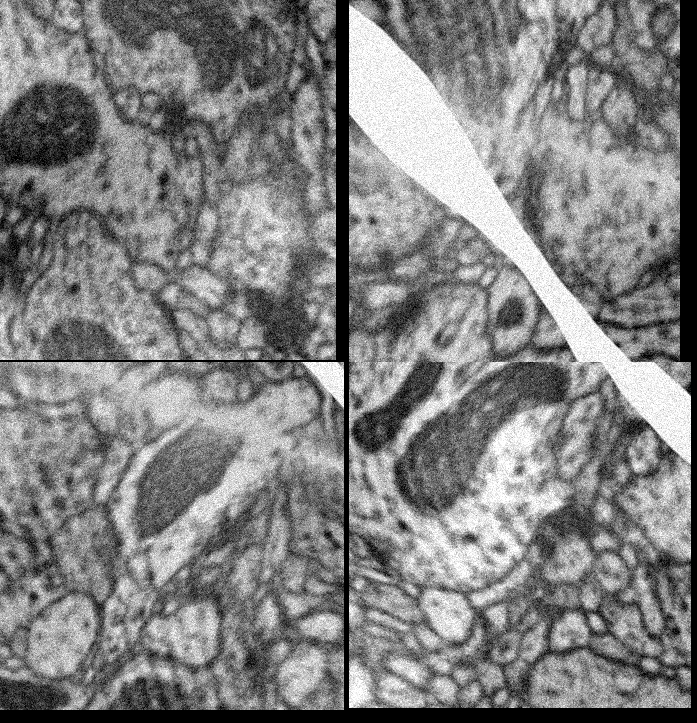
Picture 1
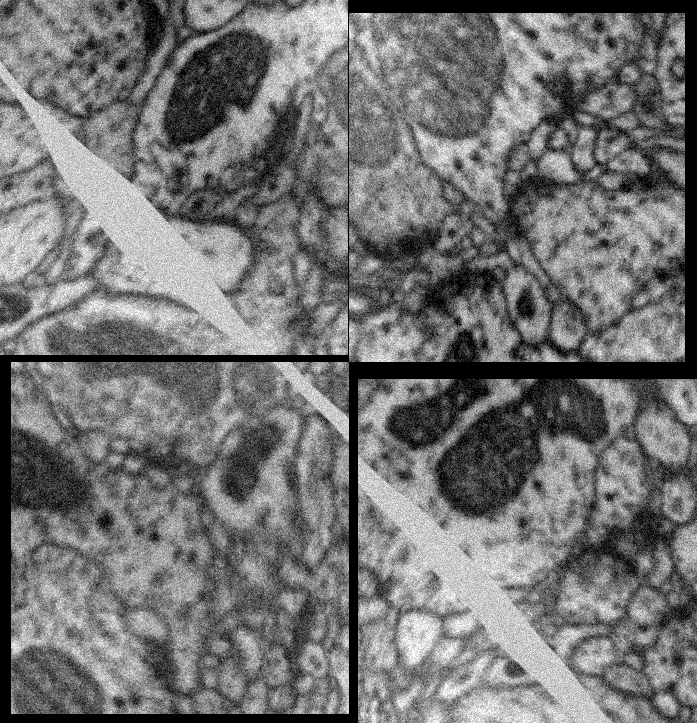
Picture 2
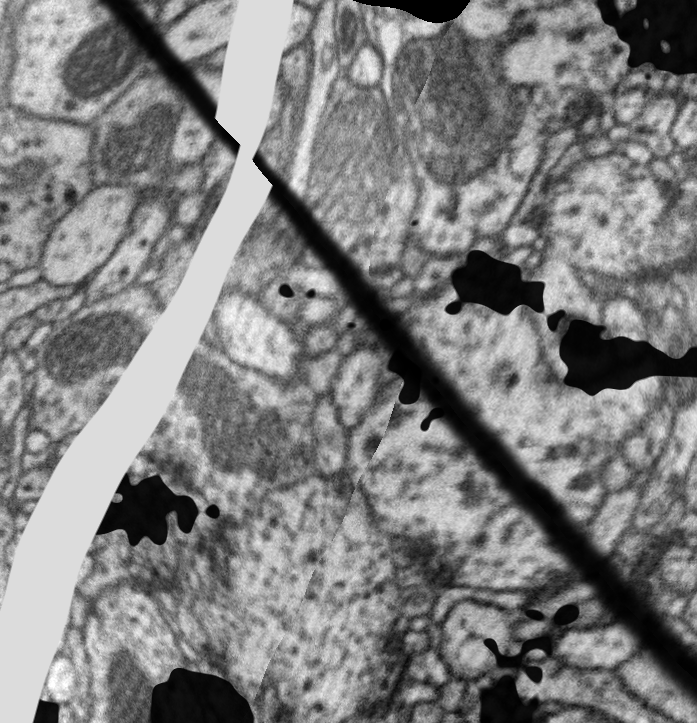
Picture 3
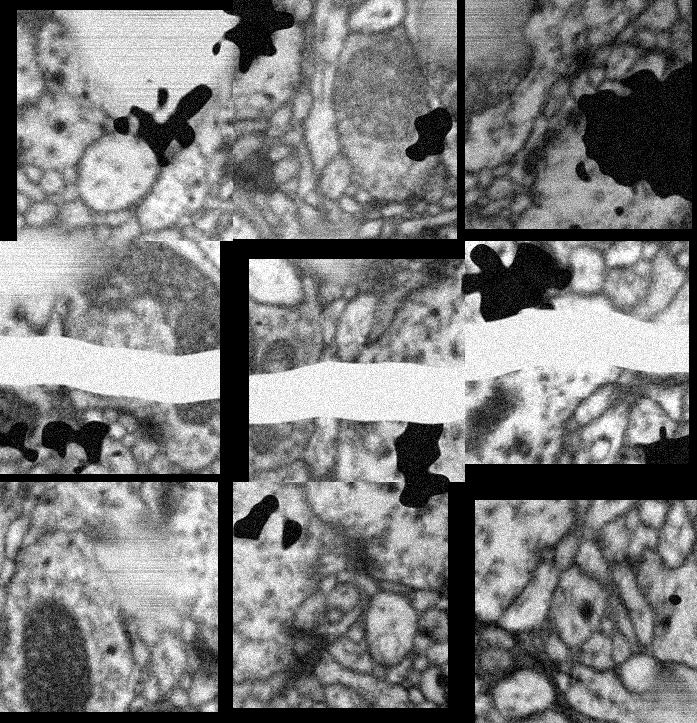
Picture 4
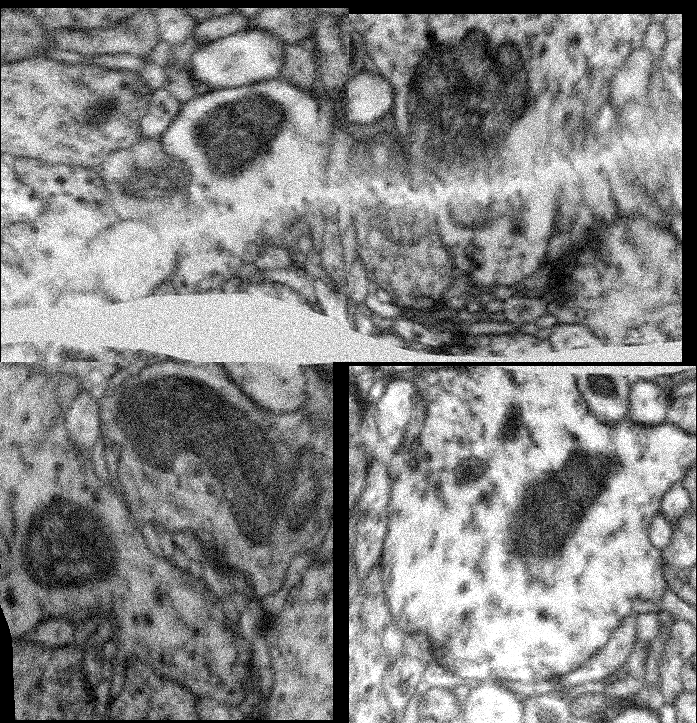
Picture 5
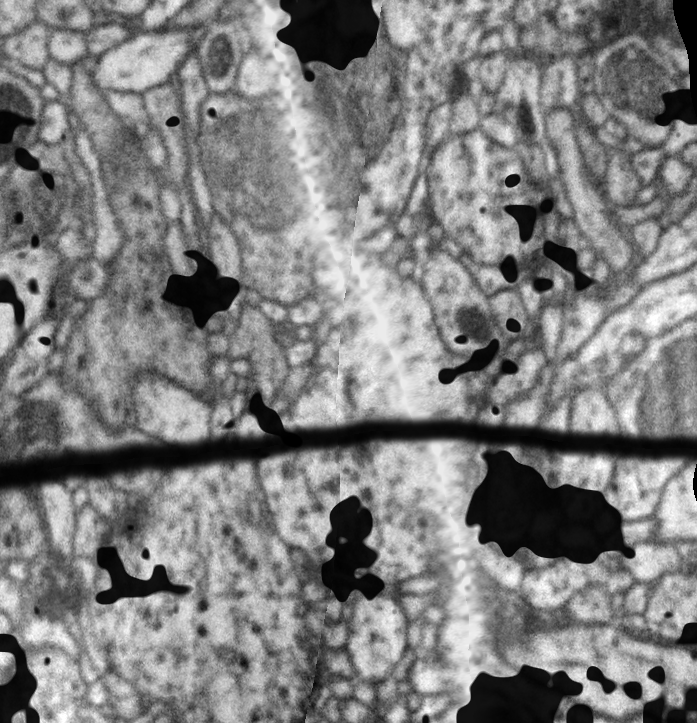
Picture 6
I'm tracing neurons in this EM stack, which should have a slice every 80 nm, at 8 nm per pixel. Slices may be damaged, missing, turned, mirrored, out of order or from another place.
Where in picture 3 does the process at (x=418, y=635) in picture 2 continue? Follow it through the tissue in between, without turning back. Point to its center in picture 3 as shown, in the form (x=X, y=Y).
(x=477, y=638)

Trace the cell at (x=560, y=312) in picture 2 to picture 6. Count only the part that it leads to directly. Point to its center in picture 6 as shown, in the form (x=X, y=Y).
(x=507, y=309)

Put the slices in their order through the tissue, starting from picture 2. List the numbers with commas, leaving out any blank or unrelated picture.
2, 1, 5, 4, 3, 6

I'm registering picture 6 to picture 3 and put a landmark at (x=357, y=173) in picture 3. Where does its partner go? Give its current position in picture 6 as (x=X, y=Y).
(x=261, y=188)

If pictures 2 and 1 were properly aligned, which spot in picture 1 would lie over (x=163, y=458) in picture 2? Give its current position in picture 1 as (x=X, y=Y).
(x=183, y=118)

